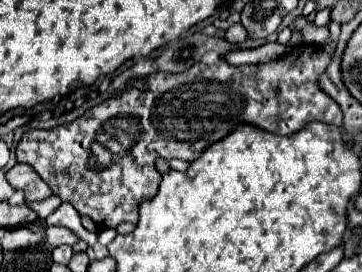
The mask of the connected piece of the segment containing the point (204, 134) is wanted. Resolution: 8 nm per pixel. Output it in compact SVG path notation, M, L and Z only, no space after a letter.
M300 44L284 54L284 58L256 66L230 66L226 60L218 60L212 66L198 62L182 74L156 72L146 78L148 90L124 90L120 96L94 106L70 124L56 126L52 130L26 132L16 148L16 160L32 166L38 176L50 184L56 196L70 202L82 216L90 216L96 224L104 228L116 228L126 220L136 224L140 202L154 198L162 180L154 166L156 158L180 158L192 162L208 146L234 132L238 124L264 126L266 132L282 136L292 136L310 122L324 122L342 128L340 106L318 88L318 76L328 64L330 54L326 50L320 46Z

